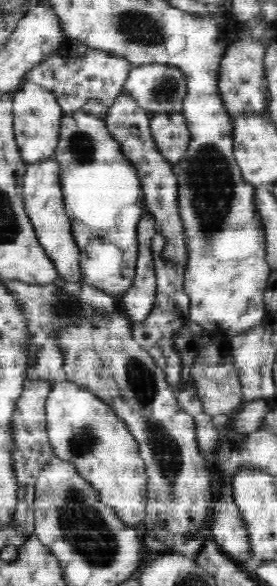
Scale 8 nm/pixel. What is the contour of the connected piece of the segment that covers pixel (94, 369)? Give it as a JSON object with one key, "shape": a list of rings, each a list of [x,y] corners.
{"shape":[[[118,311],[110,314],[108,318],[74,322],[60,331],[57,346],[63,355],[62,367],[65,379],[80,384],[94,395],[100,396],[132,432],[139,445],[139,453],[144,461],[148,479],[145,516],[147,529],[157,528],[170,534],[189,536],[204,529],[203,535],[207,535],[206,525],[209,526],[212,519],[211,507],[216,495],[212,490],[210,465],[198,454],[194,416],[179,406],[177,395],[165,380],[164,370],[157,366],[153,357],[133,338],[131,324],[124,312]]]}

